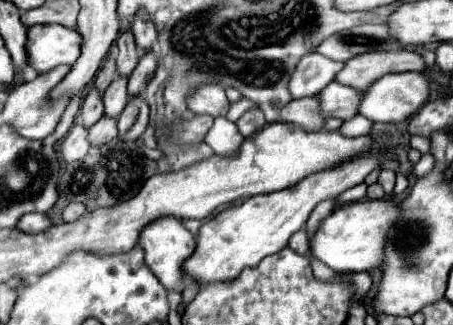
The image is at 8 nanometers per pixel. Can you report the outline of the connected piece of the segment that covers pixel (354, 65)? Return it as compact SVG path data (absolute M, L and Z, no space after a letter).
M393 50L393 52L369 52L351 58L345 68L337 74L337 82L345 86L353 86L357 90L367 90L377 78L391 72L423 72L425 60L417 52L409 50Z

